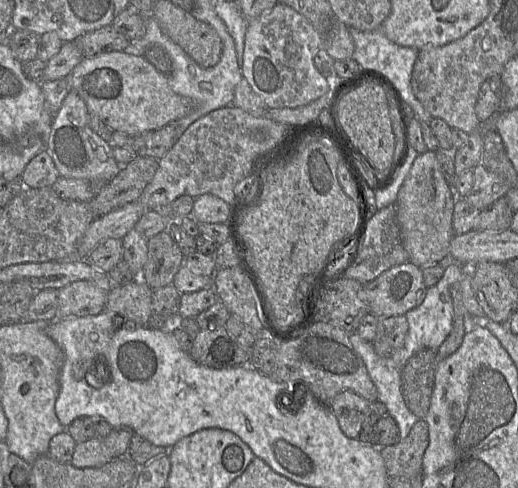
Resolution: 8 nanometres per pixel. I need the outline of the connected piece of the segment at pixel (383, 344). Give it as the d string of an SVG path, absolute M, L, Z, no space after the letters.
M404 315L378 318L376 335L372 342L377 355L390 357L404 345L408 323Z

